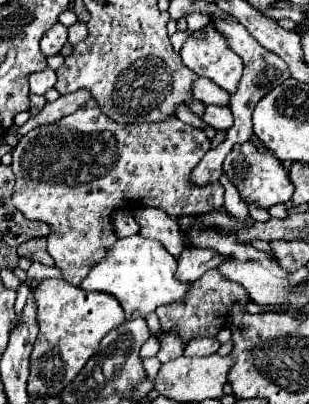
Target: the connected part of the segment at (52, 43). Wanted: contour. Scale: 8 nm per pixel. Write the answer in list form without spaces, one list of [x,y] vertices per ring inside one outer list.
[[[56,23],[40,41],[40,49],[44,55],[58,55],[62,45],[68,41],[68,29],[62,23]]]

